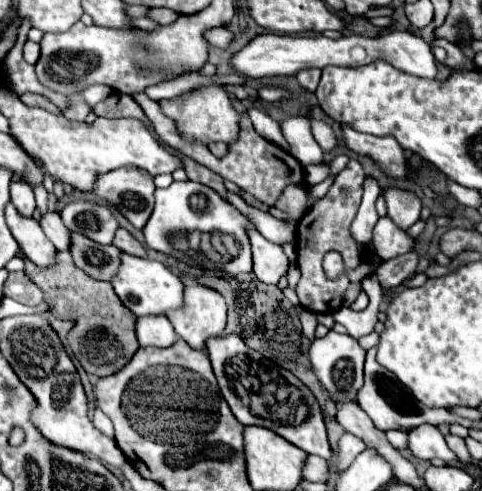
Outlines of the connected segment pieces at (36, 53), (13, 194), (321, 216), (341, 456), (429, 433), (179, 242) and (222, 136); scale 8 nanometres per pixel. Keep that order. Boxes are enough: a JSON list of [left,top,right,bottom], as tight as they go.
[[24,40,40,64],[10,180,36,216],[296,160,364,314],[332,432,366,472],[408,426,458,464],[144,180,256,274],[160,86,240,144]]

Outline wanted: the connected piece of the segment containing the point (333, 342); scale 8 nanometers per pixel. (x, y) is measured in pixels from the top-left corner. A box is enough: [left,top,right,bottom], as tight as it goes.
[308,330,366,396]

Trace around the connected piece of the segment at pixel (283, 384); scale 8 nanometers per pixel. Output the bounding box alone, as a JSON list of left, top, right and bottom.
[206,334,332,460]

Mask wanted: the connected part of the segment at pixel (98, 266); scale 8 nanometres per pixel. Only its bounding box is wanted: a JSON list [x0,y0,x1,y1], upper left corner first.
[70,232,120,280]

